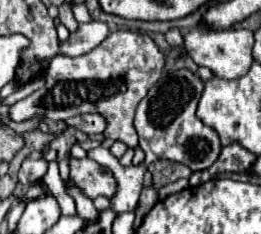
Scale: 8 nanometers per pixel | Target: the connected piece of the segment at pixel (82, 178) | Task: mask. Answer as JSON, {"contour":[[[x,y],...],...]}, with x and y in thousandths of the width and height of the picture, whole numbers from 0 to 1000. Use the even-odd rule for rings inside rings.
{"contour":[[[268,671],[268,756],[345,850],[375,833],[429,842],[444,825],[444,774],[429,739],[352,679],[276,679]]]}

